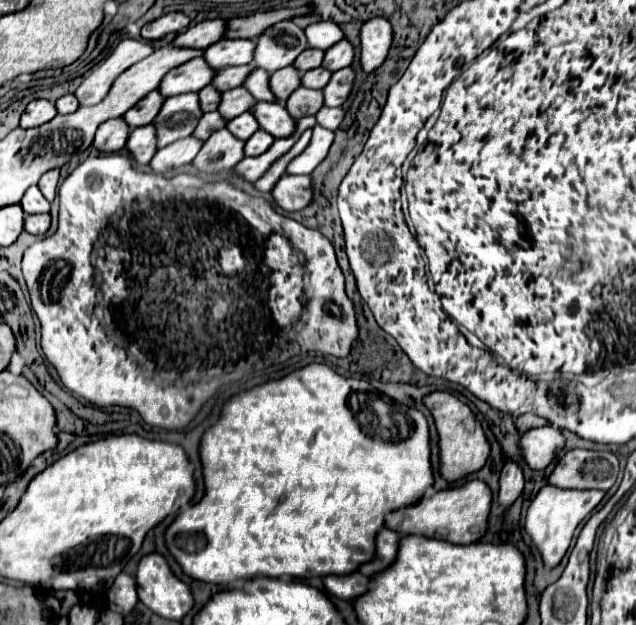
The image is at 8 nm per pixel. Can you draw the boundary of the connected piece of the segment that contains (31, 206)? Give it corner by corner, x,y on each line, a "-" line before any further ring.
31,185
25,191
21,199
21,207
25,213
49,213
49,201
41,195
41,191
35,185

